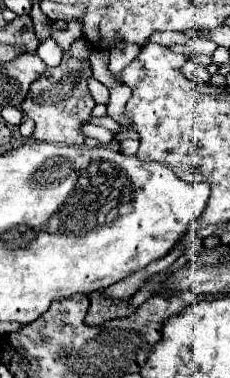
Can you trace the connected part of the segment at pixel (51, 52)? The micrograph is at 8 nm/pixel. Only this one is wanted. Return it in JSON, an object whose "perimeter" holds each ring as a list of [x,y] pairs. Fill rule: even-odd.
{"perimeter":[[[47,38],[45,42],[39,44],[37,56],[39,56],[47,66],[59,66],[63,52],[61,52],[61,48],[59,48],[51,38]]]}

